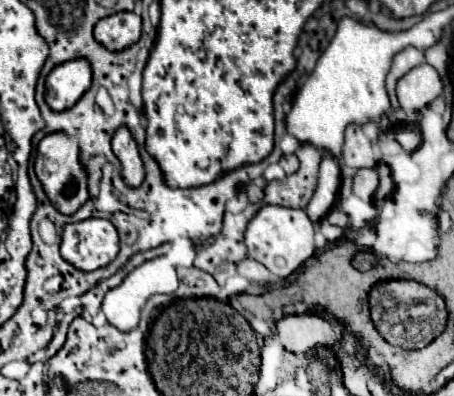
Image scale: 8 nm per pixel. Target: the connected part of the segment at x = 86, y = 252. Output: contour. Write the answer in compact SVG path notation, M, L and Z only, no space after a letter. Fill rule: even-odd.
M88 218L66 224L60 256L76 270L92 272L108 266L118 254L118 232L110 220Z

